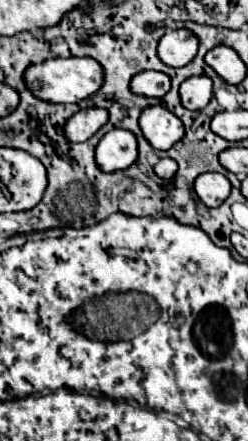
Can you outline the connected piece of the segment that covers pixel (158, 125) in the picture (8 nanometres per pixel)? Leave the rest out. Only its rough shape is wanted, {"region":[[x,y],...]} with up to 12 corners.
{"region":[[162,104],[142,110],[140,128],[158,150],[184,136],[182,120]]}

